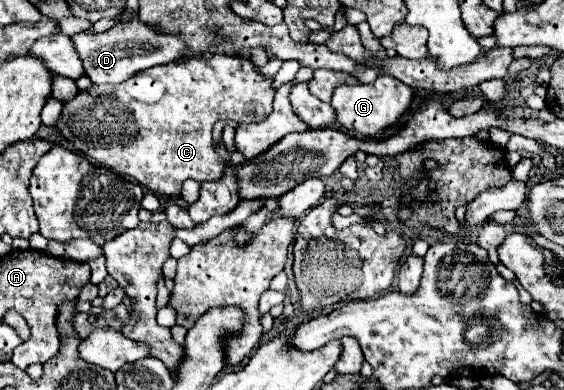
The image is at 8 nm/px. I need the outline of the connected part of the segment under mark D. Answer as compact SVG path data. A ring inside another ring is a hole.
M133 18L127 24L113 26L101 34L81 32L81 34L75 34L71 40L93 84L119 84L119 82L129 80L129 76L133 76L135 72L141 72L159 64L177 62L191 56L187 54L187 46L183 40L175 36L167 36L167 34L157 34L155 30L151 30L147 24L139 22L137 18Z

